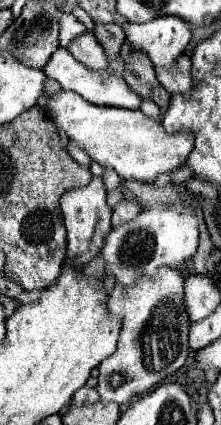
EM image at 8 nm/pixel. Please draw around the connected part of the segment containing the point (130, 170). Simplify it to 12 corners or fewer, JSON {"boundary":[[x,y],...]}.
{"boundary":[[51,96],[57,126],[123,180],[185,166],[191,132],[141,110]]}

